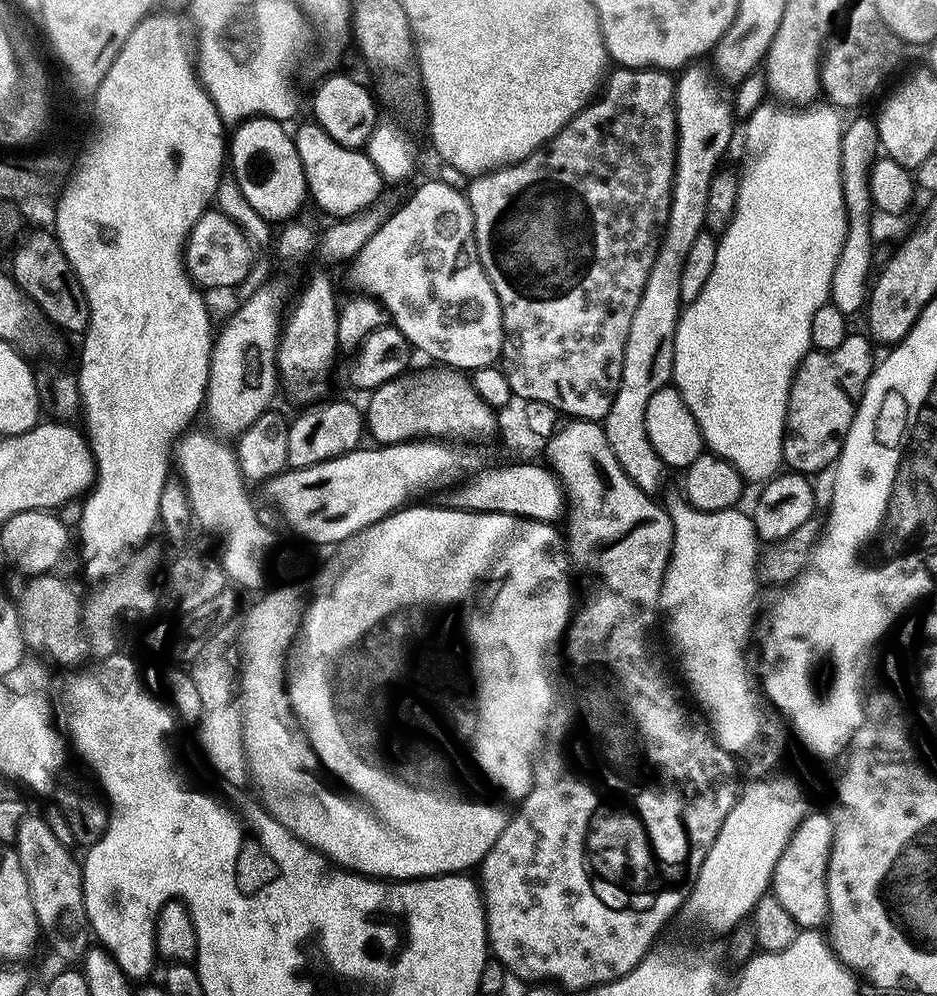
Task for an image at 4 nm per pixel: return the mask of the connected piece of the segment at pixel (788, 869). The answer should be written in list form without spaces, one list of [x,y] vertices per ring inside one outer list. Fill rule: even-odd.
[[[812,810],[794,830],[786,850],[782,850],[782,856],[774,866],[771,895],[776,896],[783,909],[801,929],[816,930],[827,921],[826,874],[831,849],[832,817],[827,811]]]

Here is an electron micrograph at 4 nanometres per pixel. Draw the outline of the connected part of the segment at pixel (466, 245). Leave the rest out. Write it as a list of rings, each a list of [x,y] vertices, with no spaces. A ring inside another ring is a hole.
[[[428,180],[425,184],[420,184],[412,192],[410,197],[401,207],[400,205],[388,217],[386,222],[377,230],[373,238],[362,246],[359,254],[349,263],[349,278],[354,282],[354,286],[359,293],[371,297],[385,307],[389,319],[399,332],[407,338],[409,345],[420,352],[425,352],[432,360],[437,360],[437,365],[448,370],[459,370],[465,374],[476,372],[480,368],[493,367],[501,359],[504,351],[504,327],[502,326],[502,310],[498,302],[498,294],[494,294],[494,286],[490,286],[490,278],[486,278],[486,270],[482,270],[482,262],[476,253],[476,243],[474,242],[474,224],[472,222],[472,211],[468,205],[467,195],[460,192],[452,184],[447,184],[444,180]]]

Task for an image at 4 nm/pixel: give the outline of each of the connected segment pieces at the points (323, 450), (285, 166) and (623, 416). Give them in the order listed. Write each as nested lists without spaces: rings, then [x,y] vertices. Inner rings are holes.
[[[332,400],[319,403],[317,406],[308,406],[295,421],[288,425],[290,442],[286,449],[288,468],[305,468],[314,466],[318,462],[326,462],[330,458],[345,456],[361,447],[366,436],[366,416],[348,400]]]
[[[252,116],[241,120],[231,129],[226,144],[226,160],[230,165],[231,179],[235,180],[242,198],[250,202],[262,219],[269,222],[288,222],[300,212],[309,199],[306,176],[295,149],[293,133],[281,121],[271,116]]]
[[[700,66],[683,69],[676,80],[676,173],[672,183],[670,214],[656,251],[654,266],[650,266],[650,278],[646,278],[642,298],[638,298],[638,310],[634,310],[630,334],[626,334],[622,382],[618,382],[618,394],[614,394],[610,414],[606,414],[602,422],[610,450],[614,450],[614,458],[618,458],[618,466],[622,466],[630,479],[649,494],[659,493],[665,487],[666,466],[662,458],[658,458],[654,446],[650,446],[650,434],[646,434],[646,406],[653,394],[672,384],[674,338],[682,311],[682,266],[686,266],[686,254],[690,254],[694,238],[705,231],[710,182],[721,167],[720,159],[732,144],[732,108],[712,83],[713,73],[707,67],[696,67]]]

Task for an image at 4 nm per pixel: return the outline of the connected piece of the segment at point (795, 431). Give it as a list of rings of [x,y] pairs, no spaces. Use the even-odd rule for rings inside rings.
[[[850,334],[842,342],[842,346],[838,346],[838,350],[809,350],[802,358],[792,379],[788,395],[788,413],[784,419],[784,464],[791,471],[802,472],[812,478],[815,477],[815,472],[827,473],[840,456],[842,446],[846,442],[846,434],[850,434],[850,426],[854,422],[860,399],[866,390],[866,382],[872,377],[874,367],[874,344],[867,335],[864,336]]]

